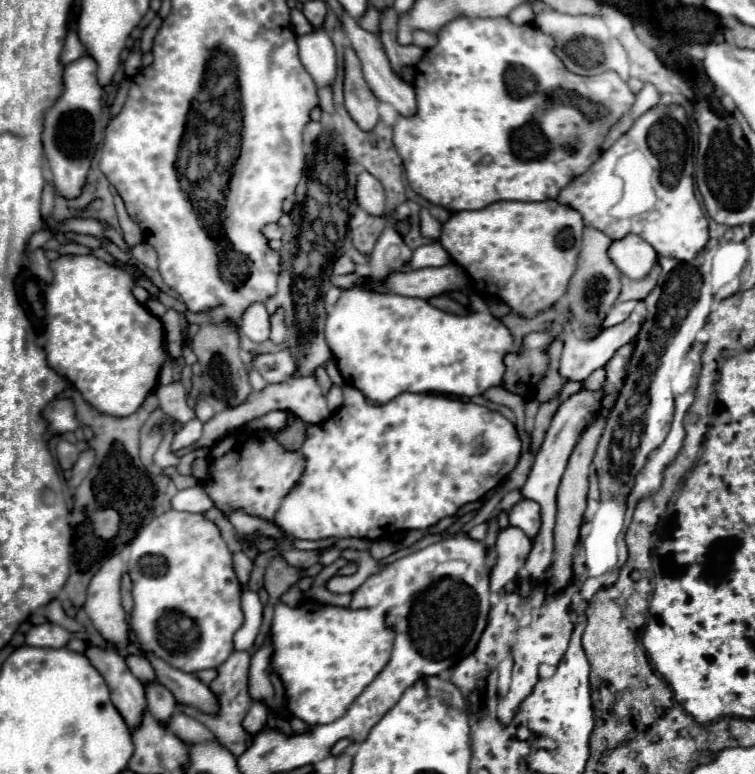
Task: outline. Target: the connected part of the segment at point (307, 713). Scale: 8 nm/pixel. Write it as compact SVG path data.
M304 600L300 606L288 608L286 604L276 602L272 620L272 646L276 646L276 654L272 656L272 666L276 666L276 674L280 674L284 682L290 712L306 724L328 724L344 716L364 686L368 686L372 678L376 678L376 674L388 664L392 642L392 630L384 626L382 610L348 610L324 606L314 600Z

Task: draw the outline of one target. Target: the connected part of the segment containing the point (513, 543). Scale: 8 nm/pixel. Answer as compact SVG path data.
M510 526L498 534L498 542L496 542L498 556L490 576L490 590L494 594L504 594L506 590L510 590L530 550L532 550L532 542L522 530Z

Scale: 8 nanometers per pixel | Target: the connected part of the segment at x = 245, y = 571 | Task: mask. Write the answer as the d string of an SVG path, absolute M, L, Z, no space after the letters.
M234 554L234 570L236 570L242 586L248 584L250 574L252 574L252 566L254 566L252 558L248 558L246 554Z

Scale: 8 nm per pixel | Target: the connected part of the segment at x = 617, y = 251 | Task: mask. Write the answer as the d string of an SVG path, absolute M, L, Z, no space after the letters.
M634 234L632 238L614 240L608 248L608 254L612 262L616 262L620 272L632 280L644 280L658 262L656 250Z

